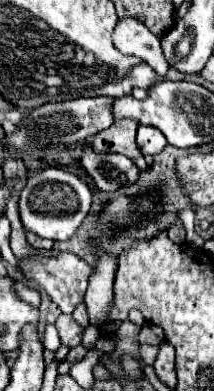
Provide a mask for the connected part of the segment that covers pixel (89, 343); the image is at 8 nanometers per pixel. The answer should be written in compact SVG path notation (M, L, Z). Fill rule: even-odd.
M89 325L87 328L84 329L81 344L87 349L92 349L95 347L95 343L100 337L101 337L100 330L98 331L97 327Z

